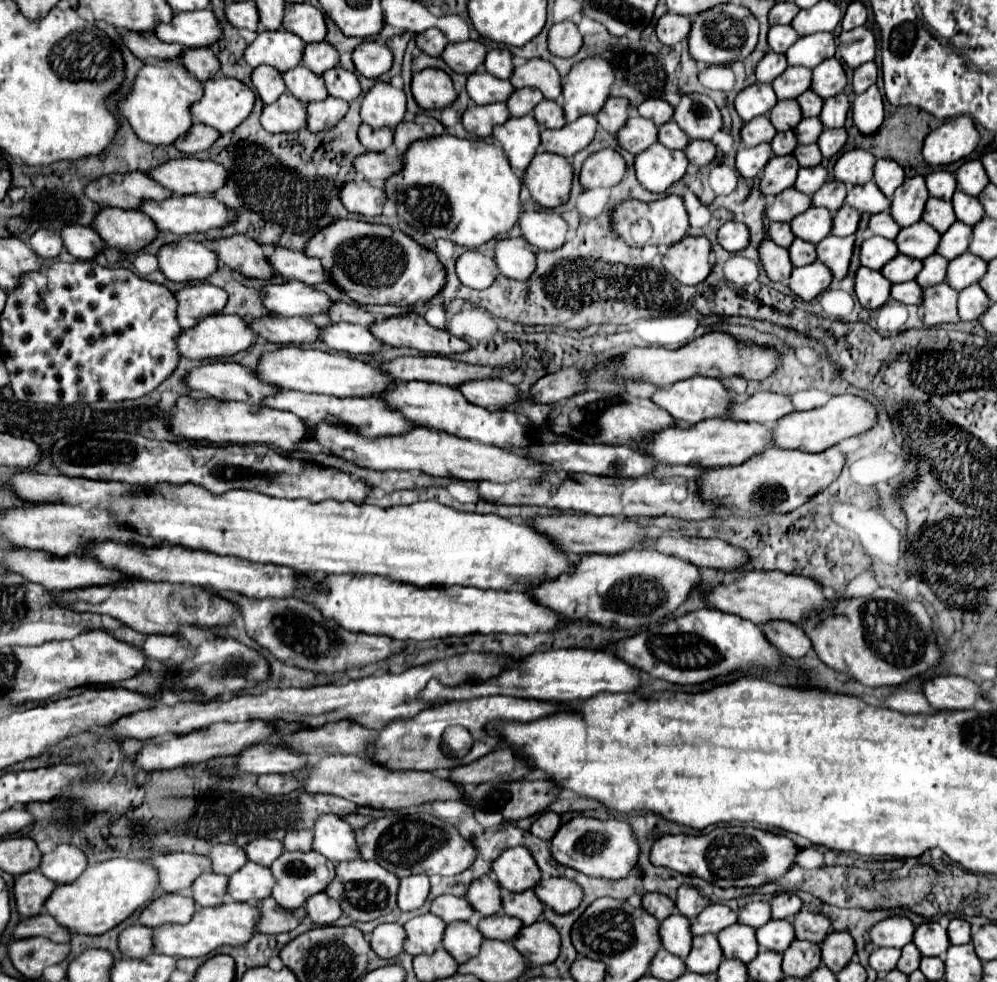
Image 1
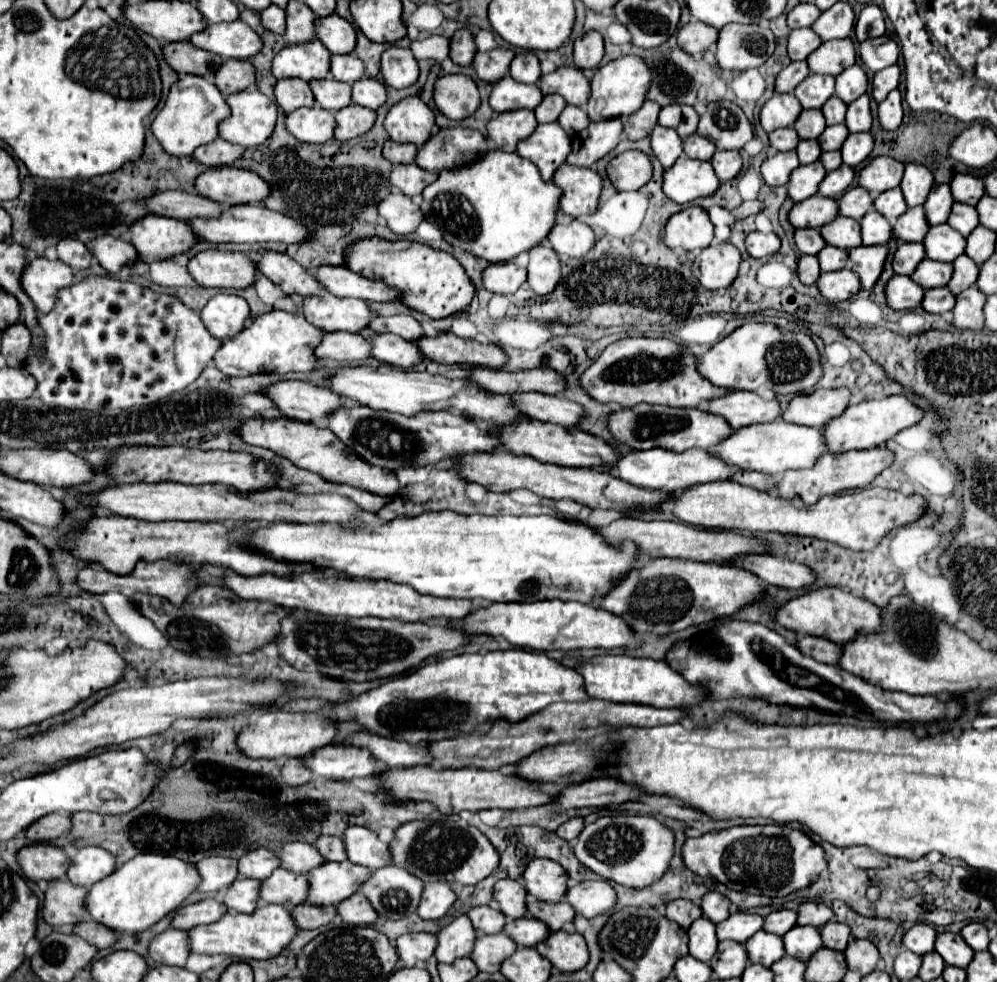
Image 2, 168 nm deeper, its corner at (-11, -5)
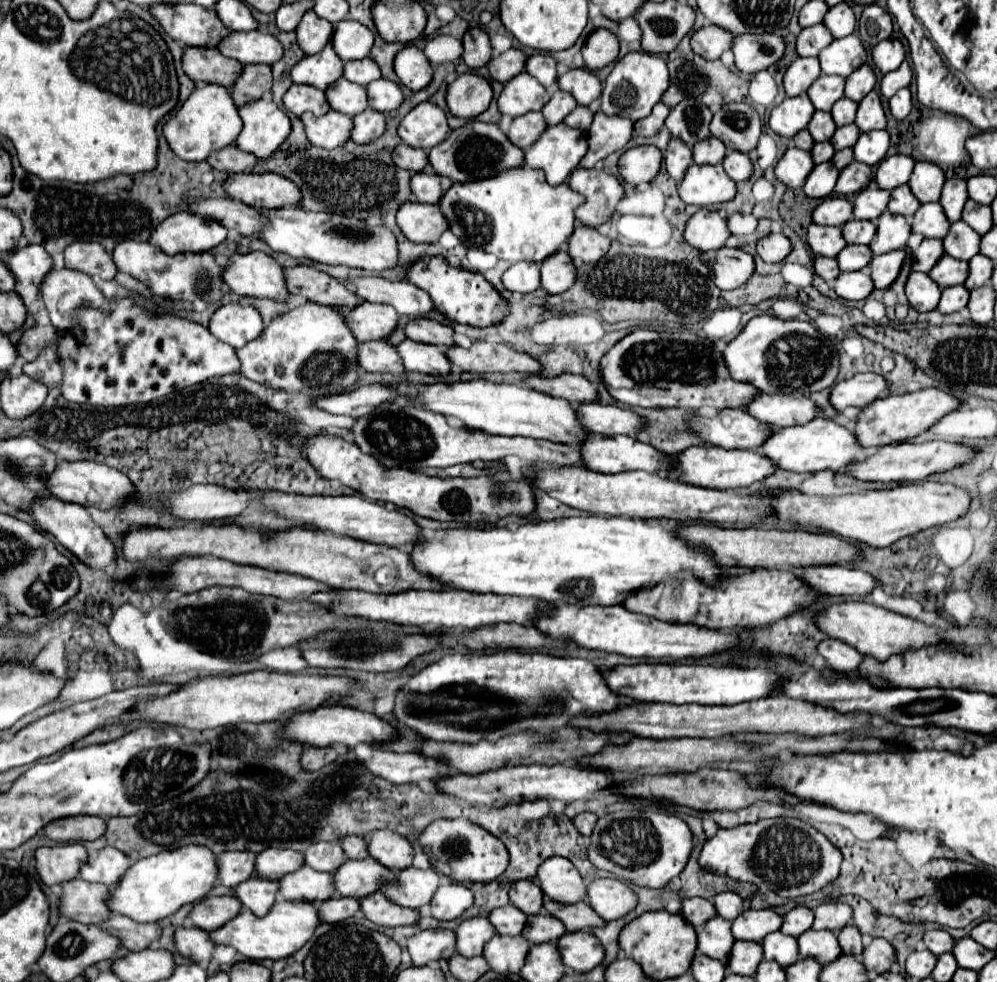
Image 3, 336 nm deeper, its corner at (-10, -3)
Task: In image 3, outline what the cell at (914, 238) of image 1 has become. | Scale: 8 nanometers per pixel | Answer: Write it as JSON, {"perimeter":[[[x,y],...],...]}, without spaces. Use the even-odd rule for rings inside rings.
{"perimeter":[[[955,221],[951,223],[951,231],[943,237],[943,249],[945,255],[969,261],[973,255],[979,253],[979,241],[981,235],[977,235],[967,223]]]}

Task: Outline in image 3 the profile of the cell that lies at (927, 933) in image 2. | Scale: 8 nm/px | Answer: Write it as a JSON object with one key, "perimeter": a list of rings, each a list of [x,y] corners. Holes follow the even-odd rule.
{"perimeter":[[[933,929],[933,931],[925,931],[923,943],[925,943],[927,949],[933,951],[933,955],[941,955],[941,953],[951,951],[953,937],[943,929]]]}

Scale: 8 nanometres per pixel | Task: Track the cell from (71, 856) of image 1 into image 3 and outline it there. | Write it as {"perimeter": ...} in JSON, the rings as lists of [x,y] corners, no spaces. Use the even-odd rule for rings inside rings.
{"perimeter":[[[103,847],[99,853],[89,855],[83,869],[79,869],[79,879],[97,881],[107,887],[113,887],[129,867],[129,859],[115,847]]]}

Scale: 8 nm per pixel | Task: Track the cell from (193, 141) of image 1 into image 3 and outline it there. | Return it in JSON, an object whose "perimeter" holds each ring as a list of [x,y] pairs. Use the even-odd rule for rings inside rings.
{"perimeter":[[[231,145],[231,147],[223,147],[219,151],[211,151],[211,155],[207,157],[207,163],[219,171],[241,173],[241,171],[249,171],[257,163],[257,157]]]}

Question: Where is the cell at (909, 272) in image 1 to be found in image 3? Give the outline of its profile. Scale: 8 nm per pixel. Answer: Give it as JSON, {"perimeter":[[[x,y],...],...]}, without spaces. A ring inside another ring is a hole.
{"perimeter":[[[943,255],[939,263],[927,273],[939,287],[951,287],[951,285],[961,285],[967,277],[967,261],[959,261],[953,257]]]}

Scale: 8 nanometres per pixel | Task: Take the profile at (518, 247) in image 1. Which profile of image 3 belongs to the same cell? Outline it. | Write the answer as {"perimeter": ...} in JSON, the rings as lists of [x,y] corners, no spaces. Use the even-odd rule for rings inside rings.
{"perimeter":[[[567,244],[541,263],[541,287],[547,293],[563,293],[575,283],[575,265],[567,255]]]}

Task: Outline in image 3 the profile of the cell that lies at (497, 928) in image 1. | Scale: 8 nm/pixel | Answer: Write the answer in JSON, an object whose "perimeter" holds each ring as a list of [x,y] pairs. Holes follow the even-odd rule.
{"perimeter":[[[537,913],[529,917],[527,927],[523,929],[523,937],[529,943],[555,943],[563,933],[565,925],[547,913]]]}

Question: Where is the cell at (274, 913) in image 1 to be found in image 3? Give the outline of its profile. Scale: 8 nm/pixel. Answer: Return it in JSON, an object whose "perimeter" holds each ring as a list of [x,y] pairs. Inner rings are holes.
{"perimeter":[[[331,897],[331,899],[323,901],[321,905],[317,905],[317,911],[319,911],[321,921],[325,921],[325,923],[343,921],[359,911],[359,899],[355,899],[355,897]]]}

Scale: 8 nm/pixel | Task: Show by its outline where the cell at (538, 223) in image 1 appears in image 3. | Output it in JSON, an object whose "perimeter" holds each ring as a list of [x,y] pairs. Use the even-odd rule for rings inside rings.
{"perimeter":[[[581,223],[575,225],[575,231],[567,241],[567,253],[571,255],[573,261],[579,263],[597,261],[605,255],[607,249],[609,249],[609,239],[601,235],[595,227],[587,227]]]}

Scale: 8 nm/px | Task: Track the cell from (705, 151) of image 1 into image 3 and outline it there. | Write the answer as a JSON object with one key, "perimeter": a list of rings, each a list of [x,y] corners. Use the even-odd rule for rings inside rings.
{"perimeter":[[[731,151],[725,155],[721,165],[727,171],[727,175],[731,175],[731,179],[735,179],[735,183],[741,183],[753,175],[753,165],[751,165],[747,153]]]}

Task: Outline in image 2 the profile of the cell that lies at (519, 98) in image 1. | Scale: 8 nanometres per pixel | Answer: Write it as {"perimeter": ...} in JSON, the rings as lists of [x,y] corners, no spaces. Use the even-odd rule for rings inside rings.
{"perimeter":[[[546,95],[544,101],[534,109],[538,123],[552,123],[552,121],[556,121],[566,105],[568,103],[566,103],[564,97],[560,97],[560,95]]]}

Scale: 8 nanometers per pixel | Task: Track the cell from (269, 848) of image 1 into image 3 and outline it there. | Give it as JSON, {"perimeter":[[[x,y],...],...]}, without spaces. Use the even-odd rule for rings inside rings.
{"perimeter":[[[339,841],[311,843],[307,851],[303,851],[303,859],[305,859],[305,865],[313,867],[315,871],[327,871],[327,873],[333,873],[339,865],[345,863]]]}

